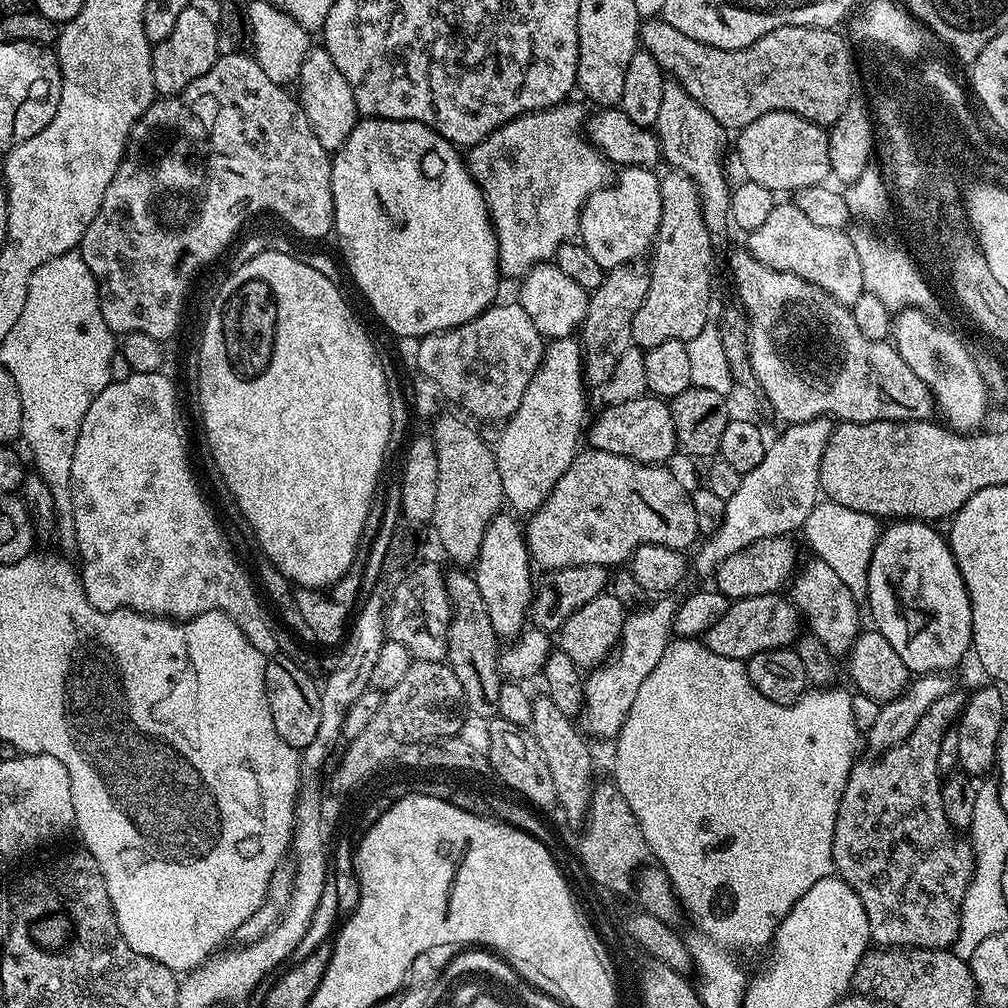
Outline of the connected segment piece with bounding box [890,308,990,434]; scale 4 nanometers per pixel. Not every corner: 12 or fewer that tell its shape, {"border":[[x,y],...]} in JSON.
{"border":[[920,309],[890,336],[943,423],[972,434],[990,393],[964,345]]}

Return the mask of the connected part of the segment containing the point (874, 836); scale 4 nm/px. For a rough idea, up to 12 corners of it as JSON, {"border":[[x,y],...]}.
{"border":[[942,694],[853,763],[832,866],[882,948],[955,945],[976,869],[942,810]]}

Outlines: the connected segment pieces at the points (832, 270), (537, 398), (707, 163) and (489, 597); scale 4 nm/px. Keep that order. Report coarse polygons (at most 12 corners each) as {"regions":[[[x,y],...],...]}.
{"regions":[[[791,202],[747,233],[758,262],[851,306],[866,291],[845,229]],[[544,349],[494,440],[513,513],[537,512],[576,457],[584,354]],[[665,83],[654,131],[700,195],[706,230],[730,228],[726,130]],[[497,514],[474,575],[497,637],[526,628],[534,575],[521,521]]]}

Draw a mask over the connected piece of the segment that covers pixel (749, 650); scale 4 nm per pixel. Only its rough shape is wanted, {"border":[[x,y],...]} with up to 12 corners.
{"border":[[773,594],[731,601],[702,642],[746,662],[795,645],[802,617]]}

